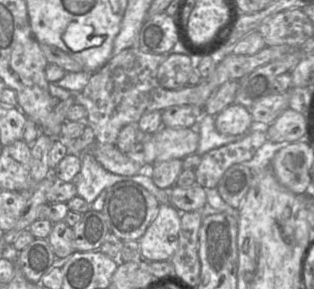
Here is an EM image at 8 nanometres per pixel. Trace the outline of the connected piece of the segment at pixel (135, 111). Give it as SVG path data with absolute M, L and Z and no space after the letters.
M139 47L124 49L98 71L91 73L90 80L77 97L77 103L87 111L86 124L95 134L96 143L116 145L120 130L128 124L137 124L140 118L152 111L163 111L173 106L196 106L204 108L207 100L218 88L202 80L196 86L179 90L163 88L157 79L158 67L168 54L146 53Z

